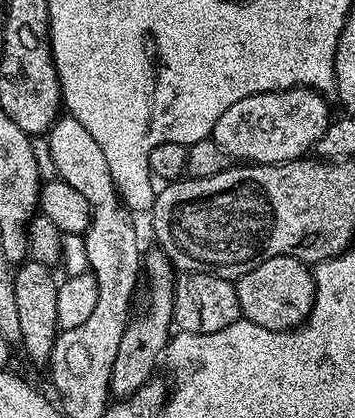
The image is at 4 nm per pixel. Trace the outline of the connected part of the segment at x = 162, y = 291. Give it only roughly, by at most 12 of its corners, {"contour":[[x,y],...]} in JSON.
{"contour":[[153,287],[151,315],[130,322],[110,392],[128,397],[154,378],[174,326],[174,288]]}

